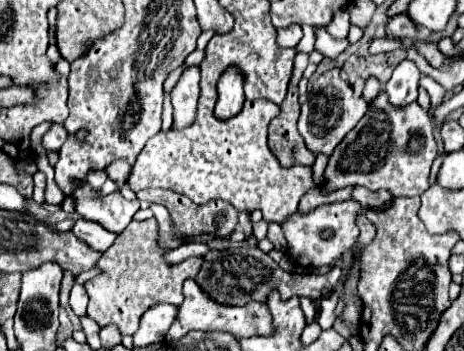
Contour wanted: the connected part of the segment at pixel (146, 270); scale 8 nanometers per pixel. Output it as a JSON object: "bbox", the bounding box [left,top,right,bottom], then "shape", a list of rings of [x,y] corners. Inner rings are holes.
{"bbox":[84,218,204,334],"shape":[[[156,218],[144,222],[132,220],[110,246],[110,250],[106,250],[98,260],[96,268],[100,268],[100,274],[84,284],[90,296],[90,318],[94,318],[100,326],[116,324],[122,334],[134,334],[142,314],[150,306],[158,302],[182,304],[182,284],[186,278],[196,278],[204,256],[188,258],[180,264],[168,264],[164,258],[168,252],[170,248],[162,248],[158,244]]]}

